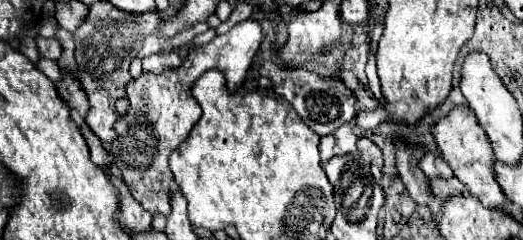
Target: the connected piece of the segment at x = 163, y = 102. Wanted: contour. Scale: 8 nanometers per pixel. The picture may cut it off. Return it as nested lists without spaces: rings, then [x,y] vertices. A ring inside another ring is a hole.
[[[253,19],[237,23],[231,31],[217,35],[207,45],[195,47],[189,51],[187,59],[175,67],[165,69],[163,73],[141,73],[139,77],[127,83],[127,99],[131,103],[129,111],[119,117],[115,123],[117,139],[111,141],[111,155],[115,165],[121,169],[121,177],[125,185],[131,189],[131,195],[143,205],[149,213],[169,213],[169,185],[173,181],[173,173],[169,169],[169,155],[189,137],[191,127],[201,117],[201,109],[197,101],[191,97],[191,85],[207,71],[221,69],[227,75],[229,89],[235,91],[247,75],[247,69],[261,45],[263,31],[261,25]]]

